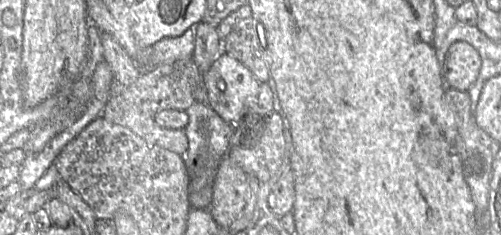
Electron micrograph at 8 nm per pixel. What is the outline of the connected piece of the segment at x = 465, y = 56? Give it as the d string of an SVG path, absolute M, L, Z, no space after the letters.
M457 41L449 48L444 79L447 88L468 91L479 76L482 60L478 51L467 42Z

